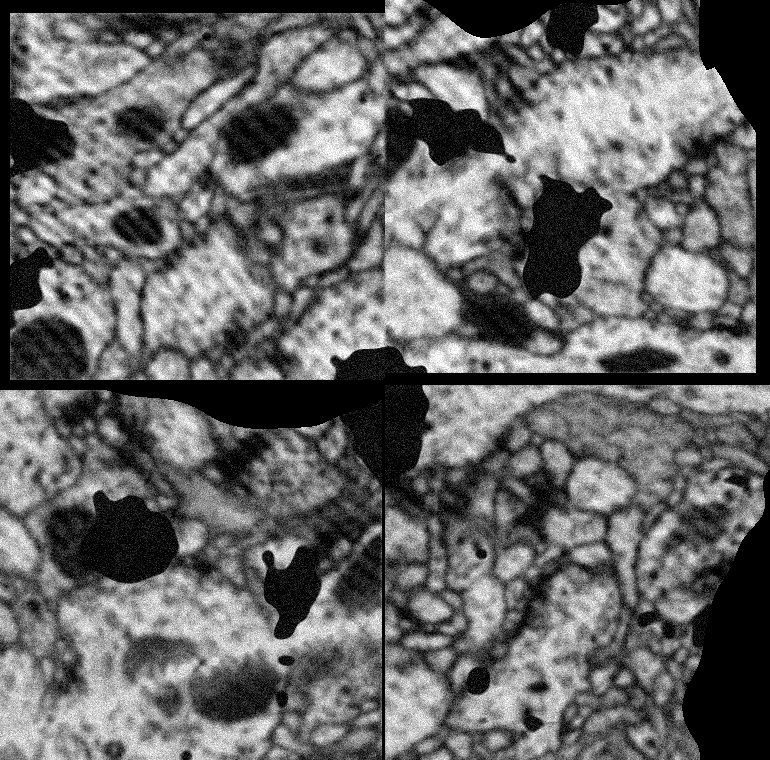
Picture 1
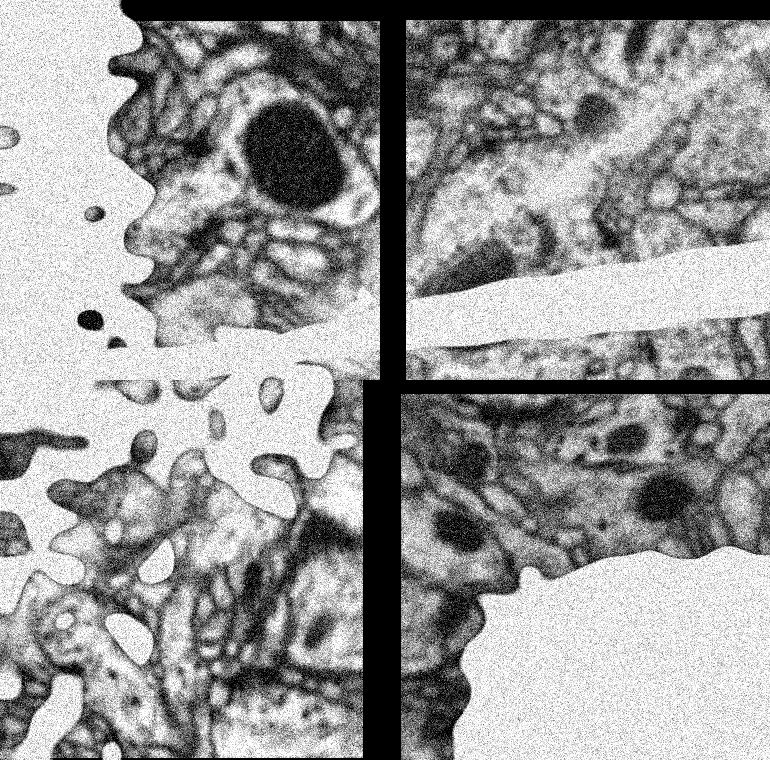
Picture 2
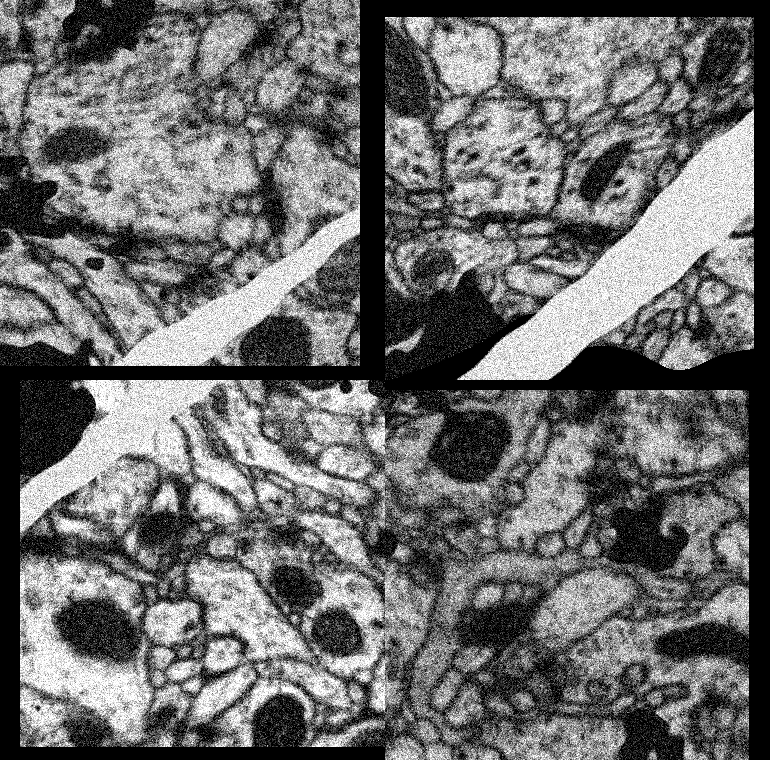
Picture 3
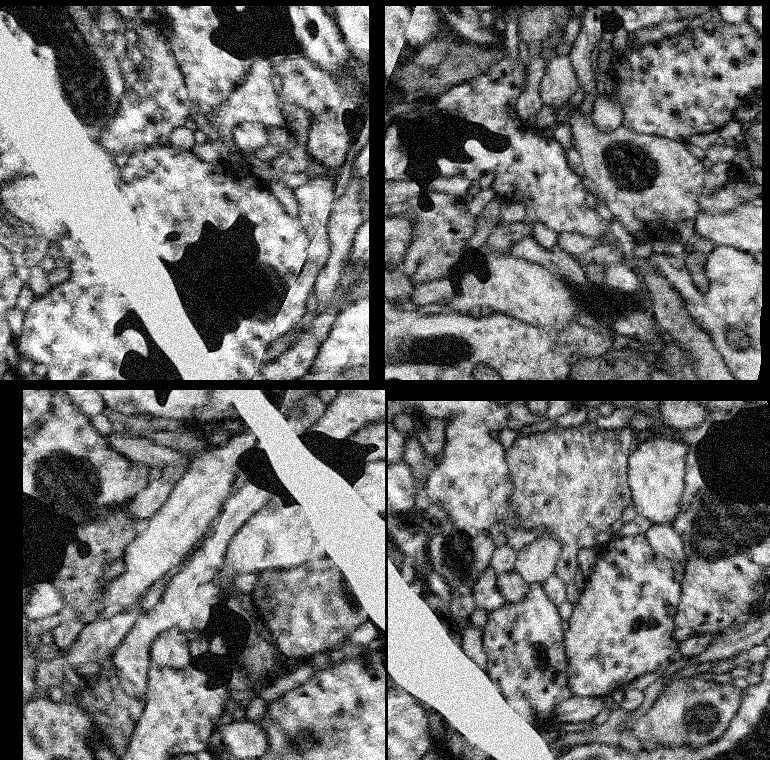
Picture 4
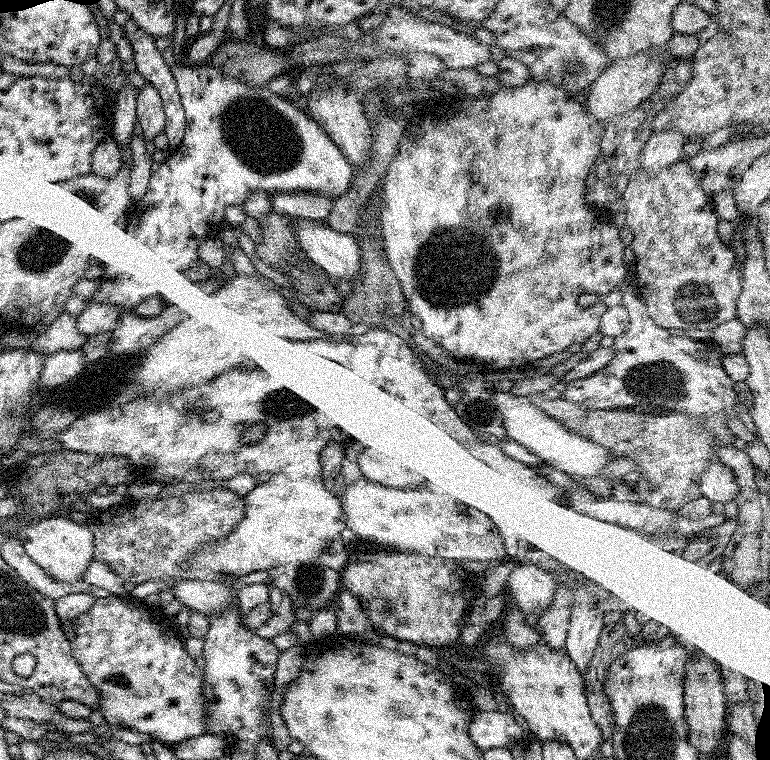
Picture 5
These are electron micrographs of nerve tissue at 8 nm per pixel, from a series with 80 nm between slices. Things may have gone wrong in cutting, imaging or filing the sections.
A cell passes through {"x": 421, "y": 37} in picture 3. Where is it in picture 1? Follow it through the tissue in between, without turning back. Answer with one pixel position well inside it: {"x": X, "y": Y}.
{"x": 624, "y": 535}

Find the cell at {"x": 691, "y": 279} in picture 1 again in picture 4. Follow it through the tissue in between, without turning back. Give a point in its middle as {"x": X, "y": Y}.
{"x": 755, "y": 227}

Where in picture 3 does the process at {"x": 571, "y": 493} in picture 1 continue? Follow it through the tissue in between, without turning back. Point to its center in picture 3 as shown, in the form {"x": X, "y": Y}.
{"x": 464, "y": 55}

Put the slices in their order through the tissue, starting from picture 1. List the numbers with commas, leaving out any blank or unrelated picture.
1, 2, 5, 4, 3

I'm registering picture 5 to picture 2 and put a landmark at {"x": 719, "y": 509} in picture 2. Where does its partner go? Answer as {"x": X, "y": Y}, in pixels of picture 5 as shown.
{"x": 765, "y": 443}

